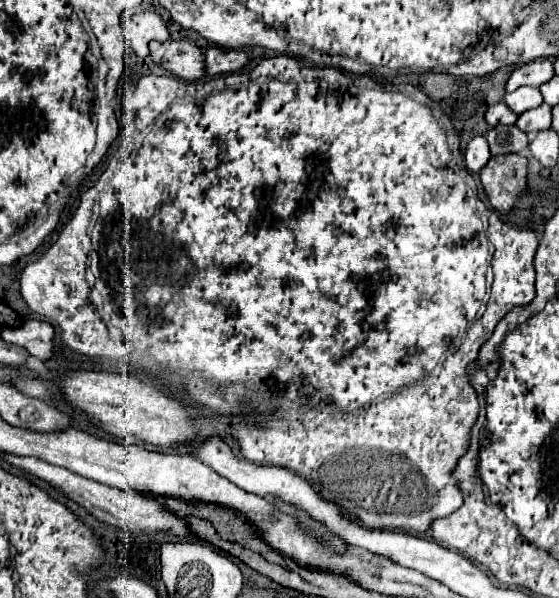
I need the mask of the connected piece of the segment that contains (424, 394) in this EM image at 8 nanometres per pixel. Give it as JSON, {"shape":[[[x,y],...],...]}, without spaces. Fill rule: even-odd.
{"shape":[[[288,57],[264,59],[250,73],[228,73],[228,75],[218,75],[218,79],[208,79],[208,81],[182,81],[176,76],[146,75],[138,81],[133,90],[132,97],[128,98],[125,92],[122,97],[120,135],[116,139],[116,153],[112,155],[112,159],[108,163],[108,169],[100,175],[100,179],[92,187],[92,191],[88,189],[82,195],[82,203],[78,207],[78,211],[74,213],[72,221],[64,227],[64,231],[60,233],[58,241],[44,253],[42,259],[26,265],[26,269],[22,271],[20,293],[22,293],[24,301],[28,303],[28,307],[32,309],[33,313],[40,315],[42,319],[46,319],[48,323],[52,323],[54,327],[57,327],[60,337],[64,339],[64,343],[76,353],[82,353],[82,355],[88,355],[88,357],[112,359],[117,364],[126,365],[126,370],[128,370],[130,365],[140,365],[140,369],[144,369],[149,376],[160,379],[164,384],[183,389],[192,399],[194,393],[201,393],[202,396],[195,397],[195,401],[206,407],[208,406],[214,411],[218,411],[220,417],[254,419],[254,421],[244,421],[244,423],[232,425],[232,439],[238,443],[240,453],[244,455],[244,459],[254,461],[254,463],[262,463],[262,465],[266,463],[266,465],[284,467],[284,469],[290,469],[292,473],[298,473],[302,479],[310,481],[312,487],[318,489],[320,495],[326,501],[338,505],[346,515],[350,515],[350,519],[356,519],[358,523],[362,523],[368,529],[370,527],[372,529],[400,529],[404,533],[420,535],[420,533],[424,533],[430,527],[432,519],[448,517],[450,513],[454,513],[462,505],[462,495],[460,495],[460,489],[454,485],[450,473],[452,473],[456,461],[462,457],[462,453],[468,447],[470,427],[472,427],[472,423],[476,421],[476,415],[478,415],[476,391],[468,385],[466,363],[470,363],[470,361],[474,361],[478,357],[480,345],[494,333],[496,323],[514,305],[526,305],[526,303],[530,303],[534,299],[534,277],[536,275],[534,275],[532,261],[534,261],[534,253],[536,253],[540,241],[538,241],[536,233],[530,227],[520,227],[520,225],[512,225],[508,221],[502,221],[496,211],[488,211],[486,213],[486,205],[478,197],[478,187],[476,187],[471,173],[463,166],[462,158],[454,158],[462,157],[460,133],[452,125],[450,117],[444,113],[440,103],[432,101],[424,91],[411,84],[388,85],[387,89],[372,79],[363,76],[346,75],[344,71],[334,69],[334,67],[306,67],[306,65],[300,65],[300,63],[296,63],[296,61],[288,59]],[[488,239],[492,239],[490,247],[492,247],[492,255],[494,255],[492,257],[494,281],[492,281],[492,289],[490,289],[490,299],[486,303],[486,311],[484,311],[484,315],[480,319],[476,319],[480,315],[480,311],[482,311],[482,305],[484,305],[484,285],[486,285],[486,273],[488,273],[488,265],[490,265]]]}

